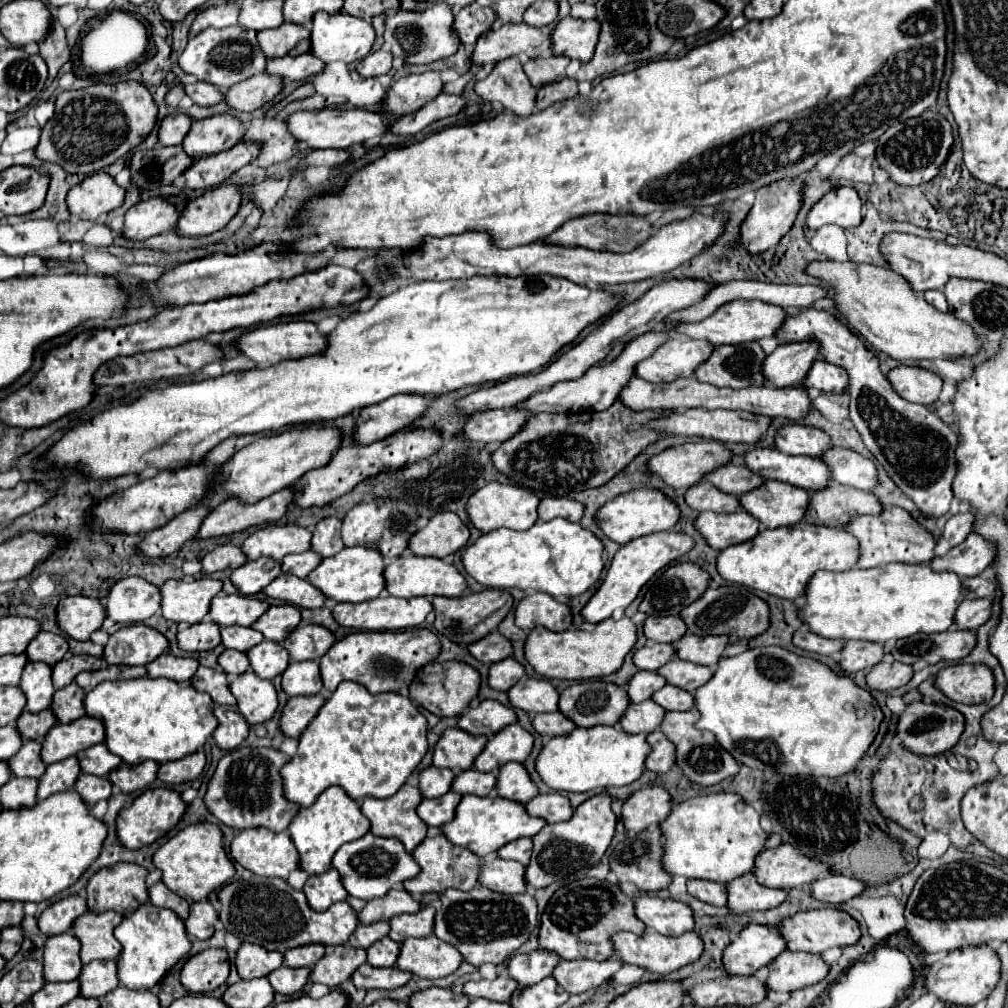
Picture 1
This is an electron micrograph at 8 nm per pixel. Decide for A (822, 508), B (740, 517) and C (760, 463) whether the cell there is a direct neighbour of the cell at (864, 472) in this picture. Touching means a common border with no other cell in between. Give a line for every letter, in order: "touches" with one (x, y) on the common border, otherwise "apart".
A: touches (851, 486)
B: apart
C: touches (828, 468)

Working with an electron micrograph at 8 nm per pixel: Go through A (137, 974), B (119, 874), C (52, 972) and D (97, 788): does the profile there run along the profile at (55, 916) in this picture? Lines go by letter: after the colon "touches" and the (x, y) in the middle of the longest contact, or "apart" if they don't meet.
A: apart
B: touches (86, 903)
C: touches (59, 934)
D: apart

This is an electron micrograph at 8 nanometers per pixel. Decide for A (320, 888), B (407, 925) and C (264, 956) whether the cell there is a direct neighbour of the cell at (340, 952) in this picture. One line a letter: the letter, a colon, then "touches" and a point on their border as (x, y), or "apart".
A: apart
B: apart
C: apart

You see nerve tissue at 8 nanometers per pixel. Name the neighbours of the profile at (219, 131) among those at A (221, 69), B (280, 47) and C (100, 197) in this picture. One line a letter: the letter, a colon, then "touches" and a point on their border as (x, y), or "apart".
A: apart
B: apart
C: apart

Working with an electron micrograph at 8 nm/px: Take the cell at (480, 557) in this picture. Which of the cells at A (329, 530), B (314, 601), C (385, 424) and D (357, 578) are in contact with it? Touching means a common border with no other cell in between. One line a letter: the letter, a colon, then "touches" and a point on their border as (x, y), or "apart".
A: apart
B: apart
C: apart
D: apart

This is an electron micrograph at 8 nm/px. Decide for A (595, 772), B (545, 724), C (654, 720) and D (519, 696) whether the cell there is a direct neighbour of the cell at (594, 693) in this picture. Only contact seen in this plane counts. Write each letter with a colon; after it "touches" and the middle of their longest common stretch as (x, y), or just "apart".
A: touches (597, 725)
B: touches (567, 717)
C: touches (624, 714)
D: touches (557, 701)

